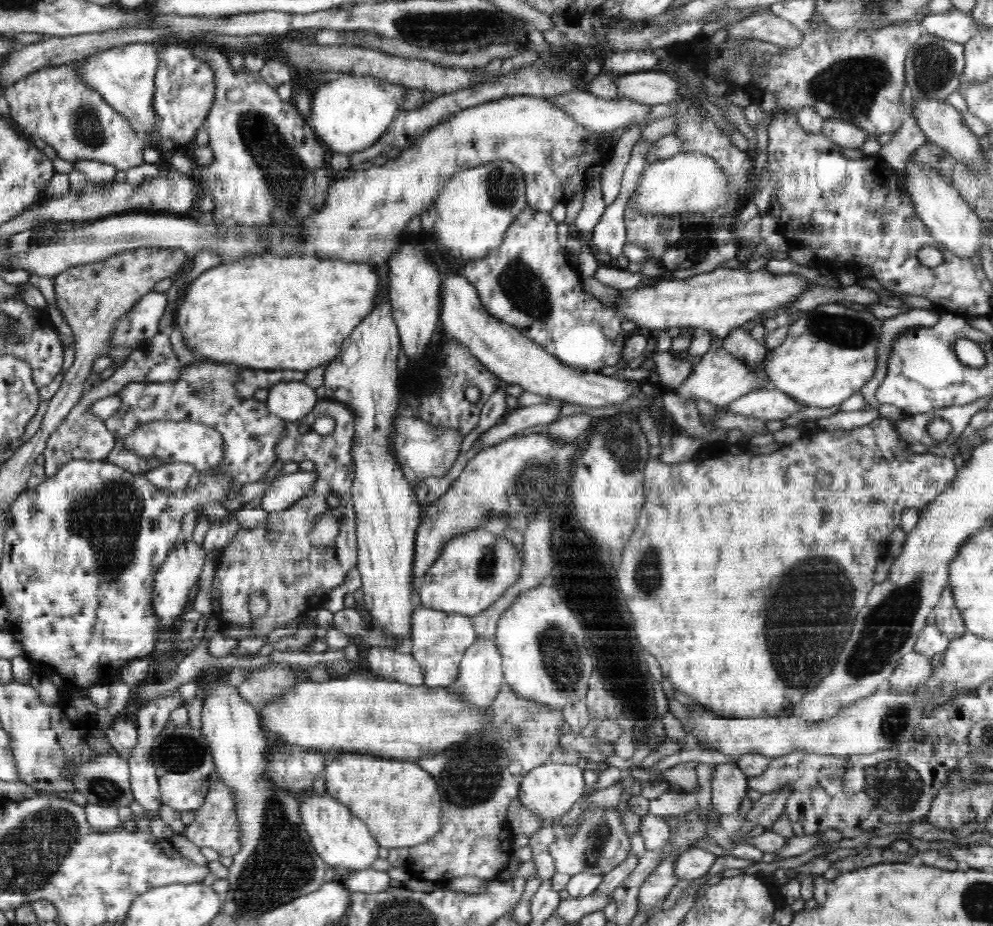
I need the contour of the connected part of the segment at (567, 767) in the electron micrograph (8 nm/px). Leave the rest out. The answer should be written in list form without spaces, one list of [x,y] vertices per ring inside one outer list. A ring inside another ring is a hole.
[[[546,762],[536,768],[532,768],[522,779],[519,793],[517,794],[520,802],[541,819],[551,819],[564,816],[574,802],[581,799],[584,794],[586,784],[582,778],[584,770],[576,766],[576,764],[554,764]]]

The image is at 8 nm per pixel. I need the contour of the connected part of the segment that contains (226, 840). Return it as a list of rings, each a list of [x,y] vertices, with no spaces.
[[[214,772],[210,778],[210,786],[206,793],[204,804],[194,811],[195,817],[193,824],[186,826],[182,833],[186,838],[194,842],[198,848],[213,848],[221,856],[236,856],[240,852],[241,825],[238,821],[238,809],[236,809],[236,797],[230,791],[230,787],[222,781],[220,776]]]

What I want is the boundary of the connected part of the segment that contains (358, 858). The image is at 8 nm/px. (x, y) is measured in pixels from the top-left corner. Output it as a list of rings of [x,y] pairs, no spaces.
[[[310,790],[299,799],[300,816],[302,817],[306,833],[316,854],[330,867],[347,868],[351,872],[372,868],[372,862],[378,858],[379,843],[375,841],[368,831],[366,823],[362,822],[350,809],[341,802],[325,795],[316,795]]]

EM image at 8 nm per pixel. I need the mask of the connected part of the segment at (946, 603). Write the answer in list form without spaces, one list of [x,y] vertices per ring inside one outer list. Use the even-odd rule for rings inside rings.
[[[949,587],[944,589],[939,596],[931,620],[949,641],[956,640],[966,631],[962,614],[955,606],[954,594]]]

